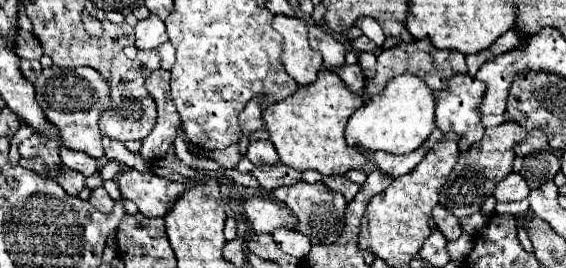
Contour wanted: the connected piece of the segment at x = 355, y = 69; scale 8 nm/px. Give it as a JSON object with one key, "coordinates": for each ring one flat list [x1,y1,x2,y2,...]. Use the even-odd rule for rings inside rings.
{"coordinates":[[355,63,355,65,341,65,335,69,335,73,343,79,345,85,349,85,349,89,353,89,353,93,363,93,363,85,365,85,365,77,363,77,363,71,361,67]]}

